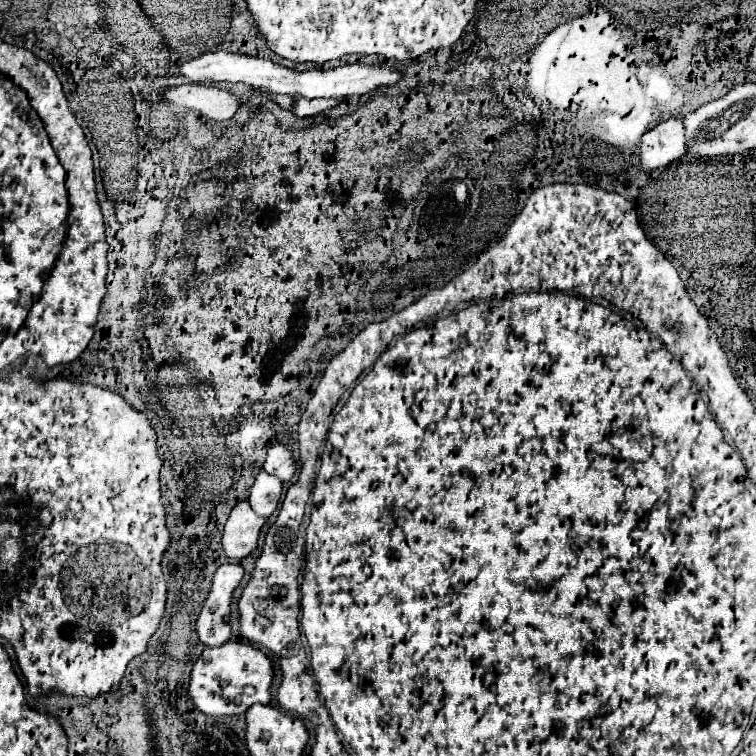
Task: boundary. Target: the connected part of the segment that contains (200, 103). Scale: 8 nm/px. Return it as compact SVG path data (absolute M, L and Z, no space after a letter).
M181 84L165 90L163 98L179 106L199 110L211 120L229 120L243 104L239 96L209 84Z

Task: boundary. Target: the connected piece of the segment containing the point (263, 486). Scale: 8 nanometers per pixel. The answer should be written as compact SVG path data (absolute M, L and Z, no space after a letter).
M261 470L259 476L255 478L255 484L249 494L249 502L251 502L253 512L257 516L269 518L279 504L281 490L283 490L283 482L277 480L277 476L269 476L267 472Z

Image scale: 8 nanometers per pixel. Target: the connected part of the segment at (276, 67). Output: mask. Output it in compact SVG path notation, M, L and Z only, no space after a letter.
M225 50L207 52L195 60L181 64L179 74L185 80L193 80L193 82L201 82L201 80L243 82L253 88L269 88L275 94L299 94L303 98L347 98L347 96L355 96L355 94L363 96L363 94L375 92L379 88L389 88L403 78L403 74L399 70L393 70L391 66L373 66L373 64L347 64L347 66L339 66L339 68L331 68L331 70L295 72L295 70L289 70L271 60L243 56L243 54L231 54Z

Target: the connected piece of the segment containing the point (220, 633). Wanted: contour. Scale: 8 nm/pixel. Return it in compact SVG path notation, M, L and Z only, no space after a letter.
M223 564L213 578L213 588L203 604L195 630L205 646L221 646L231 640L231 598L241 584L245 570L241 564Z

